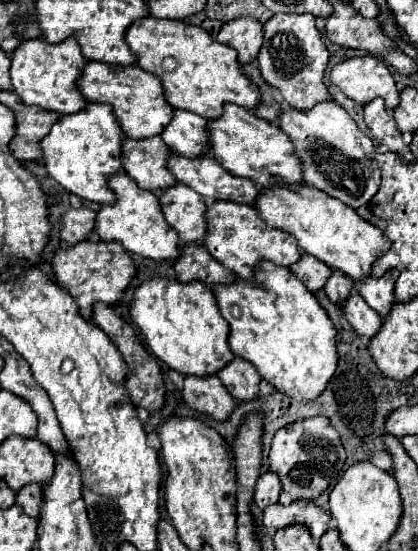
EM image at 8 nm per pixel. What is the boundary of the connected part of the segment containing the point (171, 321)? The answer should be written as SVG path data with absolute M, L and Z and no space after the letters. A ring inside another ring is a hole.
M153 276L147 282L141 282L133 290L129 316L145 336L153 356L181 374L215 374L233 358L233 352L227 344L229 324L217 310L213 290L199 280L179 282Z

